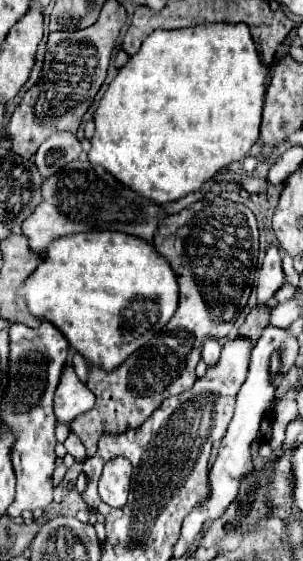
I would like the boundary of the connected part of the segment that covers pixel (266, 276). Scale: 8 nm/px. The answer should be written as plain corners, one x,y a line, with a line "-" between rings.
270,247
266,251
266,257
260,267
258,285
256,285
256,297
258,303
266,303
274,297
274,293
284,285
284,271
280,263
280,251
278,247

